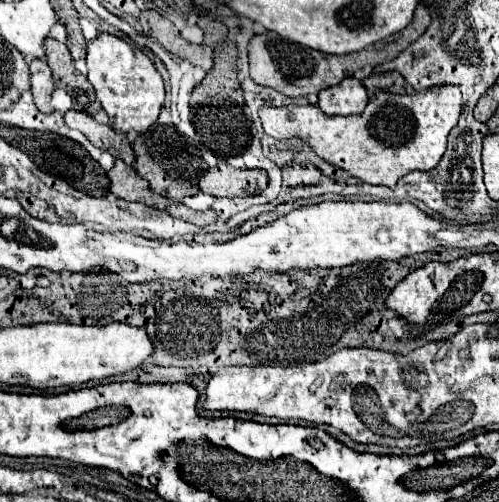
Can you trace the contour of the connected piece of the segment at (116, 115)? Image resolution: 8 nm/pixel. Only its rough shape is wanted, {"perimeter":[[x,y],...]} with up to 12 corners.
{"perimeter":[[103,33],[87,79],[109,125],[143,133],[163,79],[141,49]]}

